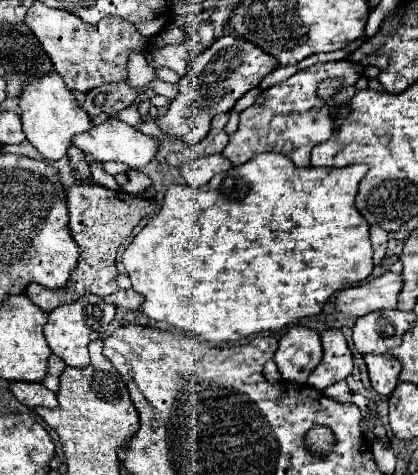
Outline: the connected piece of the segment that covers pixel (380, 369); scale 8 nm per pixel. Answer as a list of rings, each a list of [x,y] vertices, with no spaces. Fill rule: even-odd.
[[[392,354],[366,356],[364,360],[366,360],[366,366],[368,366],[372,388],[382,396],[390,396],[392,390],[398,384],[398,374],[402,370],[400,362]]]

